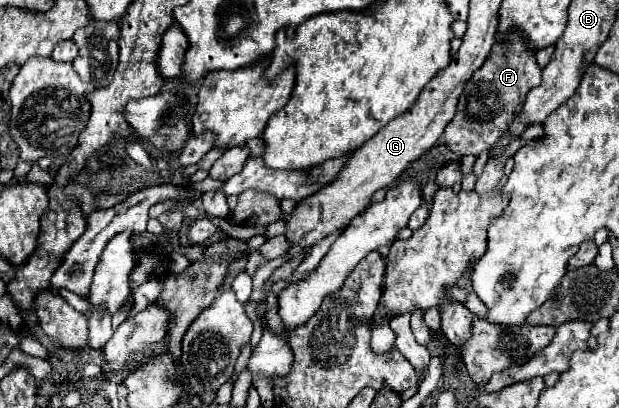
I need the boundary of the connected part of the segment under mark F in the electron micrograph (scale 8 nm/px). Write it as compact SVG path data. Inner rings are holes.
M518 34L508 38L504 44L494 46L488 60L474 72L466 82L466 88L460 96L456 116L444 130L444 144L458 156L474 154L478 156L484 150L490 150L500 134L508 128L512 116L522 108L526 92L532 86L540 84L540 68L536 64L534 52L526 48L524 38Z

